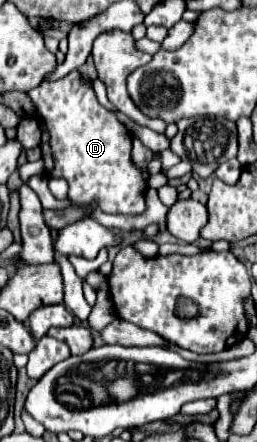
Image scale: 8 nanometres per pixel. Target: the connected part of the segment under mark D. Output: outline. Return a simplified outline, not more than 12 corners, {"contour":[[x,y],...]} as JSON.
{"contour":[[78,71],[28,91],[74,203],[142,213],[128,129]]}

